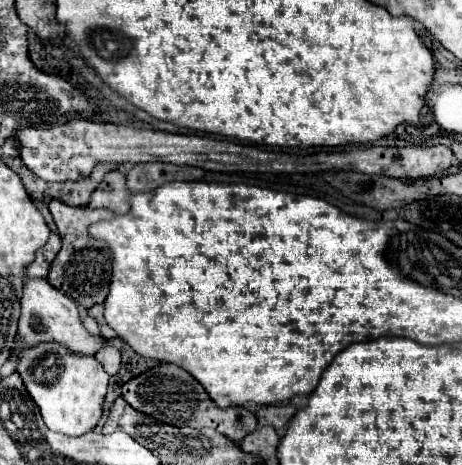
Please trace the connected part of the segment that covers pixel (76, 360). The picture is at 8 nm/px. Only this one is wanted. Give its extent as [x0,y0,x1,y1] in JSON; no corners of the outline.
[12,339,110,435]

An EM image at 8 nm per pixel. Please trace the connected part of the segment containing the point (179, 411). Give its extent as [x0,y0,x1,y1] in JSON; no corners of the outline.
[122,363,258,443]

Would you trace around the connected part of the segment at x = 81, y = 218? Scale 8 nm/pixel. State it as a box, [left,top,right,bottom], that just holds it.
[48,199,114,307]

